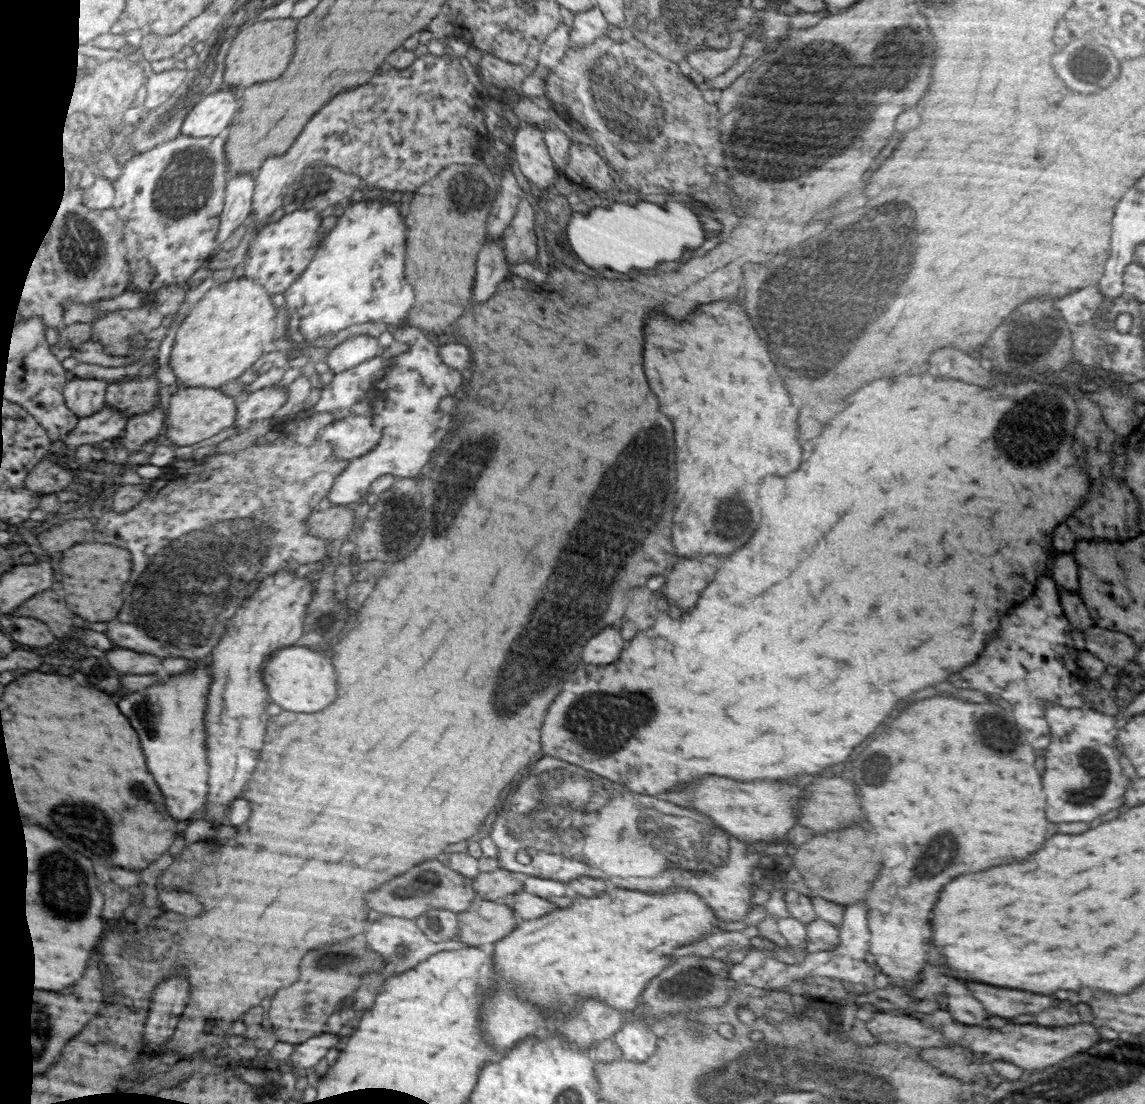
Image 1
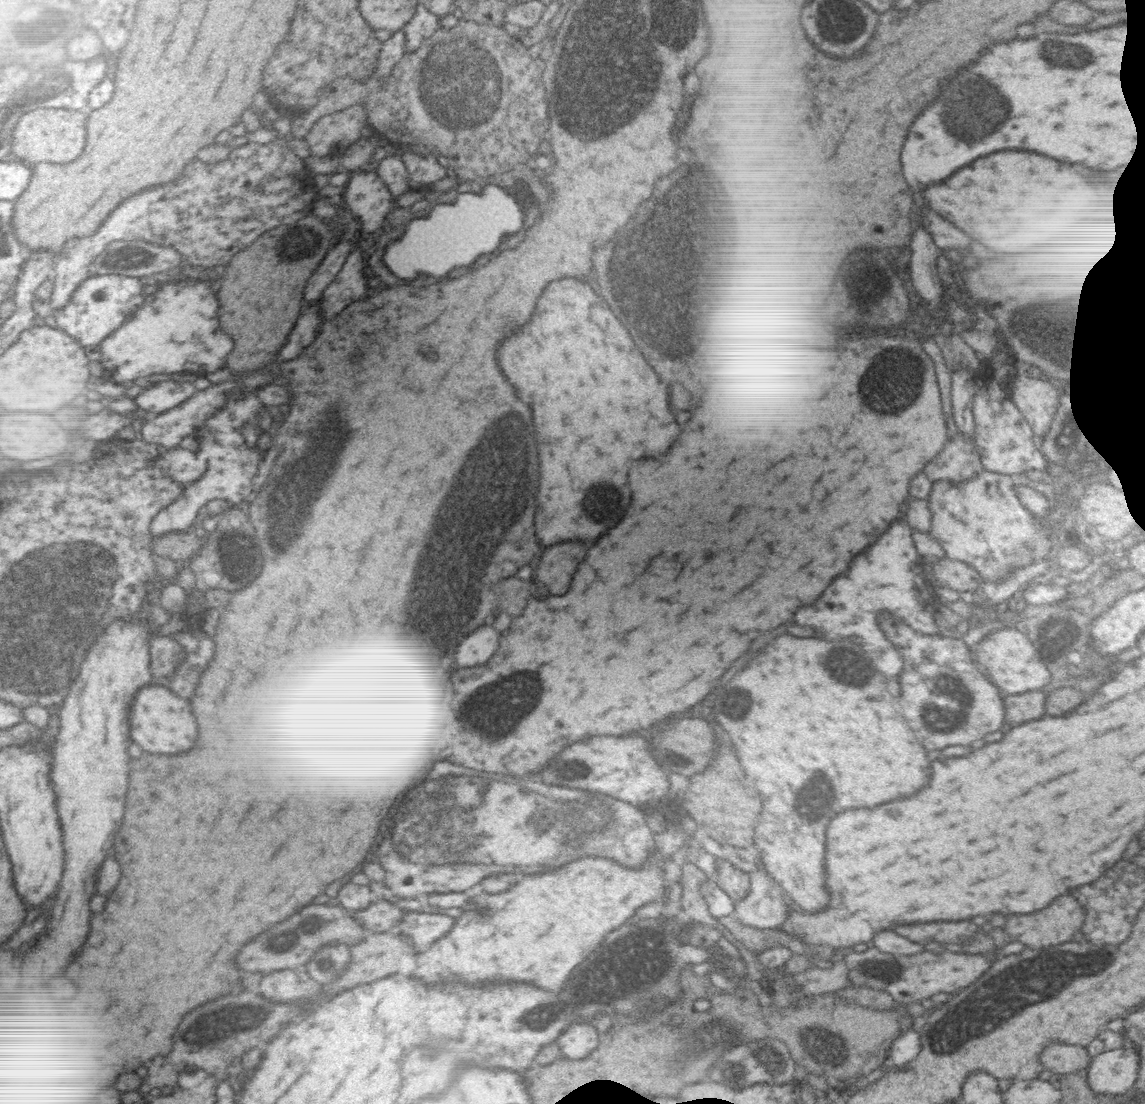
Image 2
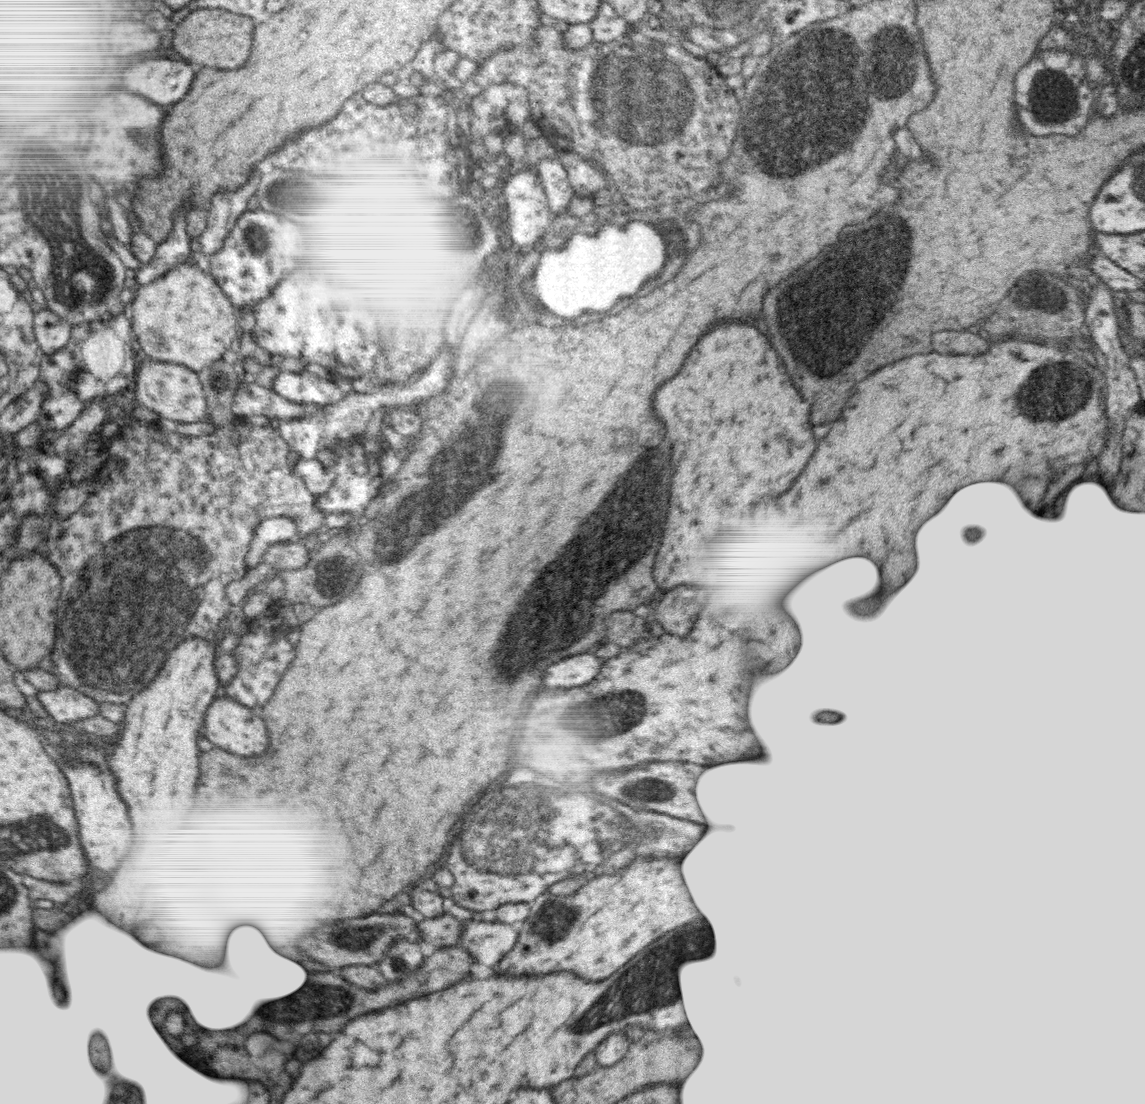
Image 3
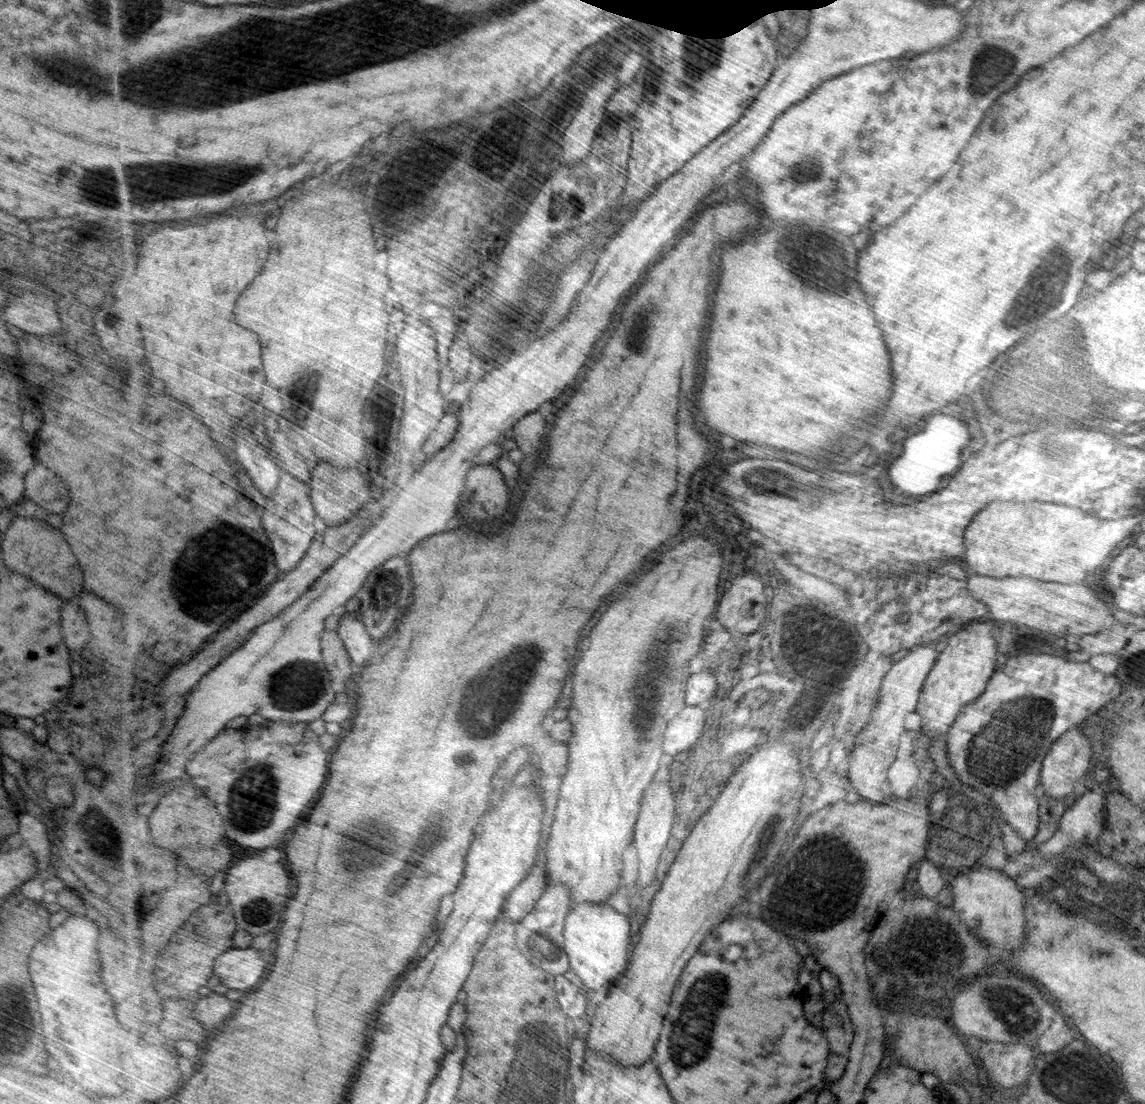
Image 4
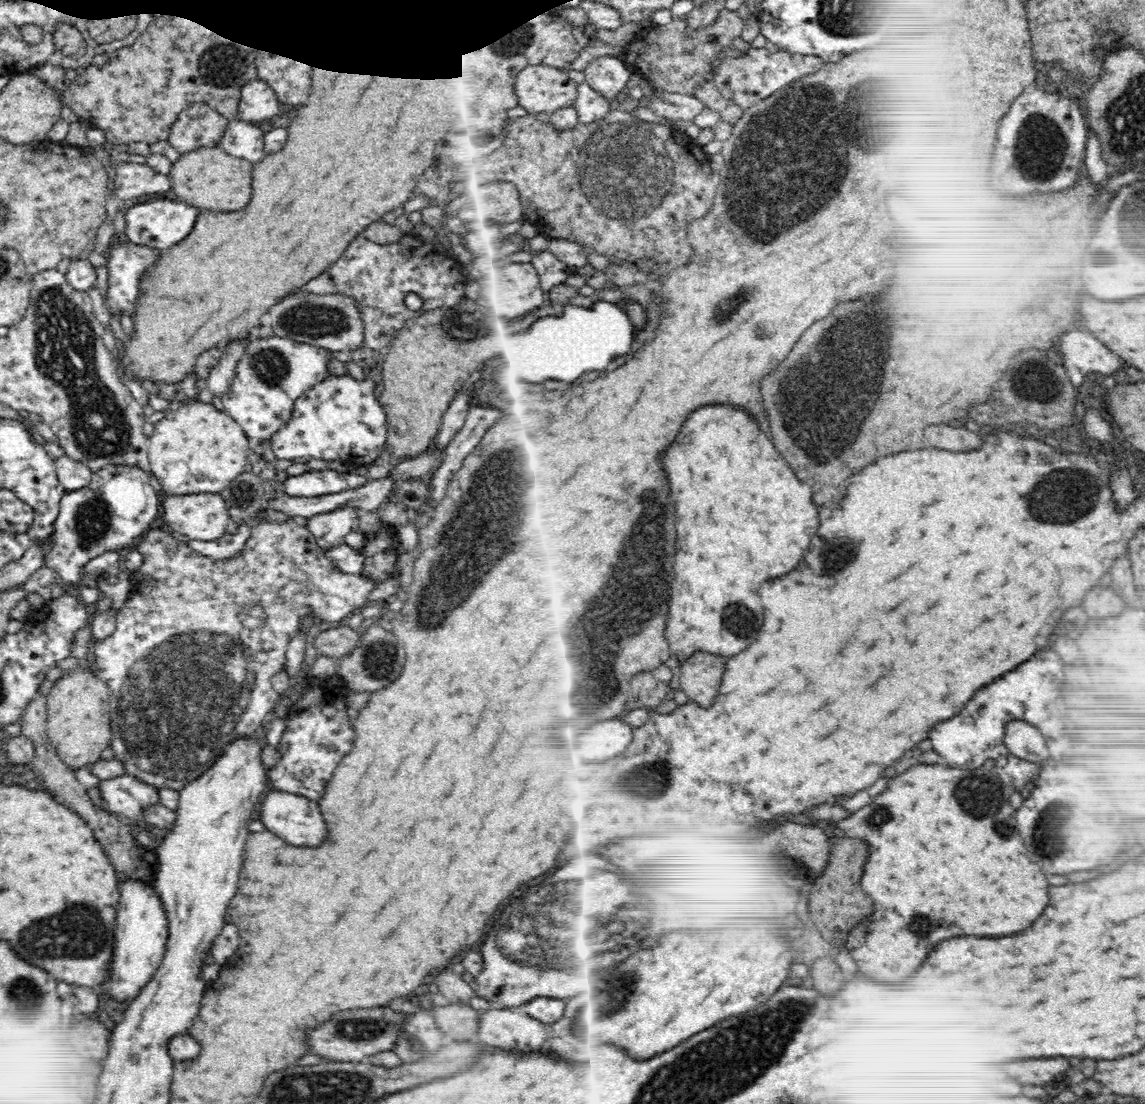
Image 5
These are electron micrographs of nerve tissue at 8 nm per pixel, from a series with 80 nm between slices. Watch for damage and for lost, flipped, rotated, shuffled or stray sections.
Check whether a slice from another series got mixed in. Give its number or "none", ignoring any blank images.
4

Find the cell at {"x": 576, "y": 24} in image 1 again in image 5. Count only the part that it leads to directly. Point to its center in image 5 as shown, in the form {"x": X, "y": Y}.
{"x": 592, "y": 105}

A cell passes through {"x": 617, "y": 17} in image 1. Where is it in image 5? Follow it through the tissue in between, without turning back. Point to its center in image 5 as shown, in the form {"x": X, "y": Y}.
{"x": 608, "y": 75}

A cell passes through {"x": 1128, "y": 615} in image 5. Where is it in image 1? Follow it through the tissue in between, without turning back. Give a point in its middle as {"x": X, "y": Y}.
{"x": 1122, "y": 588}

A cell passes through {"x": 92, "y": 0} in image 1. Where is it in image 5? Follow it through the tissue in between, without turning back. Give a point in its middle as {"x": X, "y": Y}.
{"x": 23, "y": 115}

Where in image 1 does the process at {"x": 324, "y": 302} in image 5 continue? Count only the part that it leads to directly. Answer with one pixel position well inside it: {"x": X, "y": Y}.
{"x": 317, "y": 187}

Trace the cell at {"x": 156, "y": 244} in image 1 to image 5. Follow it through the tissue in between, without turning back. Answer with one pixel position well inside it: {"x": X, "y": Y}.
{"x": 124, "y": 260}

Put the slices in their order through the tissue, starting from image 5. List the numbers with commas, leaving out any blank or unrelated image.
5, 3, 2, 1

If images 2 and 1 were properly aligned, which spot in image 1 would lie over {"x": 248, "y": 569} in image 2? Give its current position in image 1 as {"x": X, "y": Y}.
{"x": 408, "y": 542}

